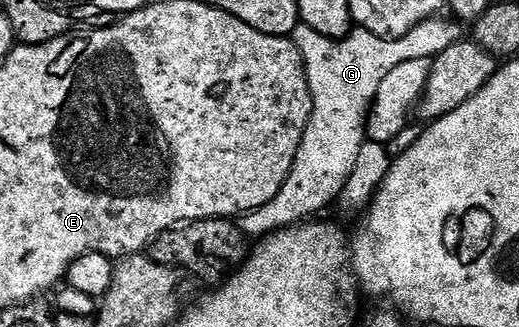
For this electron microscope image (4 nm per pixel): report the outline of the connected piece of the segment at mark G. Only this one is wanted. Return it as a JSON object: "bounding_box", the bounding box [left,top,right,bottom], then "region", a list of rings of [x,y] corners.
{"bounding_box":[237,18,460,238],"region":[[[444,18],[426,20],[417,25],[409,34],[396,40],[388,40],[386,36],[373,36],[362,31],[352,31],[350,36],[341,40],[330,40],[313,31],[308,24],[300,22],[293,33],[293,43],[303,56],[303,68],[307,71],[307,81],[311,91],[311,117],[307,123],[305,134],[301,138],[301,146],[297,150],[297,158],[289,170],[289,178],[285,178],[285,186],[277,190],[277,198],[273,202],[265,202],[265,206],[257,206],[257,210],[249,210],[238,217],[237,223],[243,235],[248,238],[262,238],[271,232],[280,232],[283,228],[292,228],[294,224],[310,221],[318,212],[323,212],[331,203],[338,201],[345,190],[345,182],[349,182],[349,174],[353,174],[353,166],[357,163],[357,154],[367,140],[367,112],[371,109],[373,98],[381,81],[393,69],[401,66],[401,62],[413,62],[413,58],[425,58],[432,61],[449,46],[460,43],[460,25],[450,24]]]}

